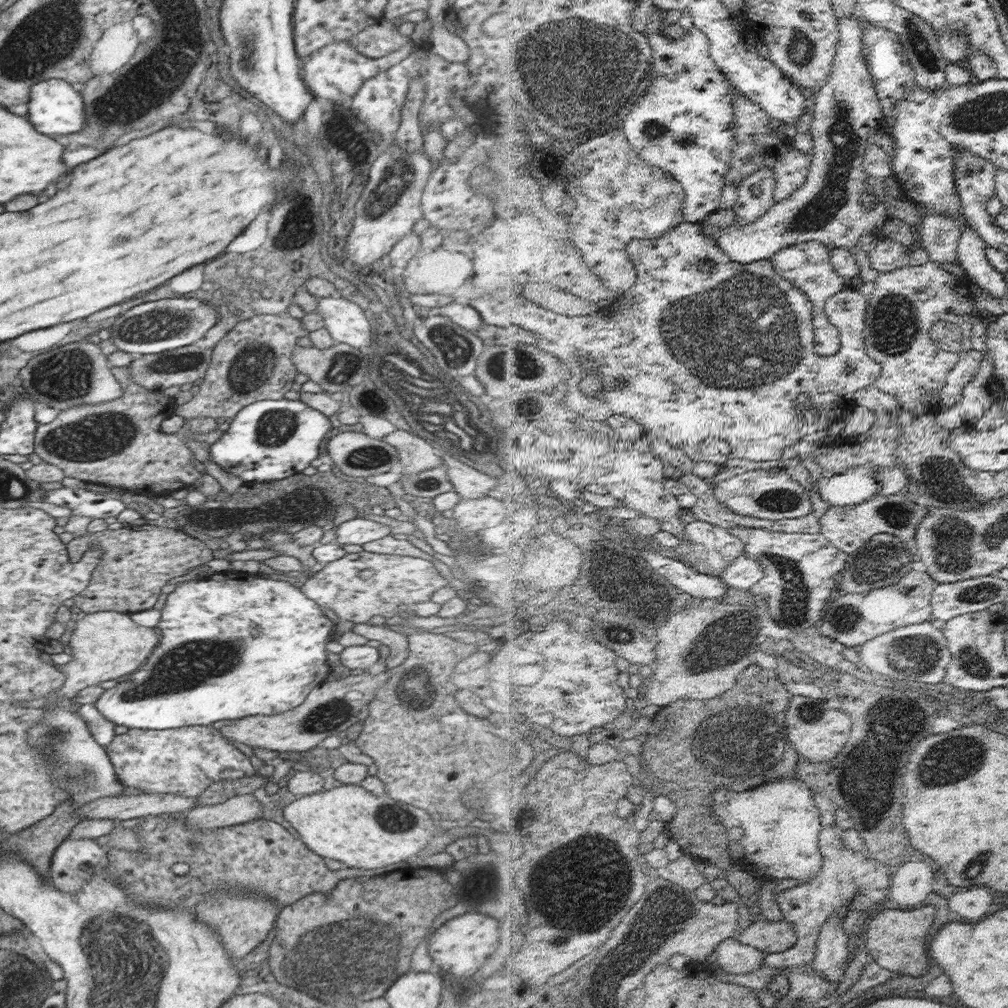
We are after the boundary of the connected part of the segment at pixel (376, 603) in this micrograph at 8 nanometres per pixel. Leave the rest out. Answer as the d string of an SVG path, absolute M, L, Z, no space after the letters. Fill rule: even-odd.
M366 551L360 553L343 553L336 560L325 564L325 567L318 573L304 578L304 585L301 591L320 606L332 610L340 619L353 622L355 624L368 623L372 614L384 615L389 612L411 613L408 609L417 602L428 602L432 595L441 588L449 586L448 579L442 578L432 561L414 556L398 556L387 554L376 554ZM370 570L370 578L360 576L360 572Z

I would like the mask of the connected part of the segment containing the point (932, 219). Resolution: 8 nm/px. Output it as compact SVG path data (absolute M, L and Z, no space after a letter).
M932 210L923 219L920 231L923 234L923 244L930 251L932 261L940 264L956 262L962 229L954 217Z

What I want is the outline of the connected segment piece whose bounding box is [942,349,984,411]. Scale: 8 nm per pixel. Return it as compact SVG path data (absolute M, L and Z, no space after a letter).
M974 349L956 354L959 360L948 372L948 382L942 394L944 411L962 398L964 387L974 378L984 358L984 353Z

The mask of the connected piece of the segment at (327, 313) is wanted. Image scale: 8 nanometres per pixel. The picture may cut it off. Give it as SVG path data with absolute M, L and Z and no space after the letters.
M342 297L317 298L316 312L324 320L325 328L336 343L356 349L370 344L373 321L356 303Z

